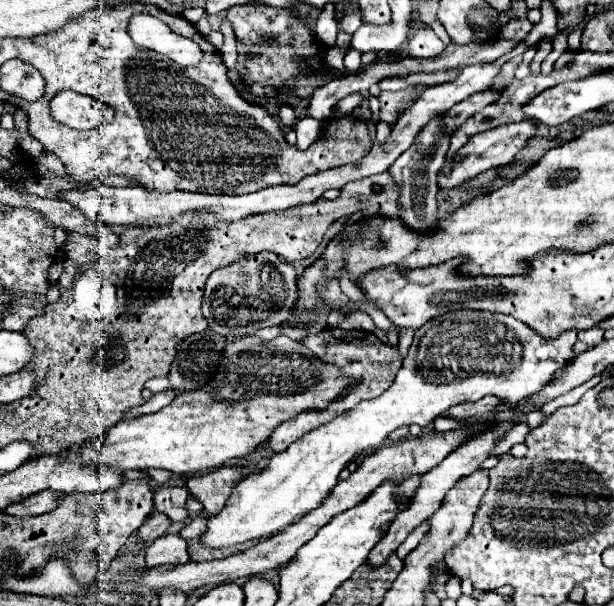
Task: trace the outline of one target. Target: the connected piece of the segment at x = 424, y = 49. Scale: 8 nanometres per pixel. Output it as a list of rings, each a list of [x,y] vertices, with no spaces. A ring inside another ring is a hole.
[[[423,26],[415,30],[415,34],[409,38],[407,50],[409,58],[433,58],[441,54],[445,48],[433,30],[429,26]]]

